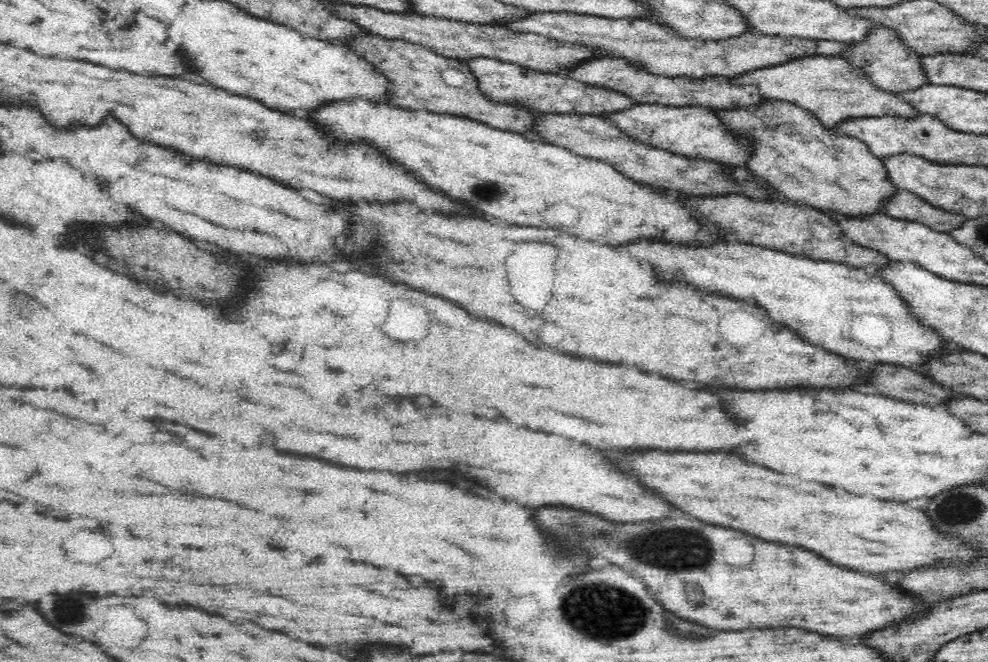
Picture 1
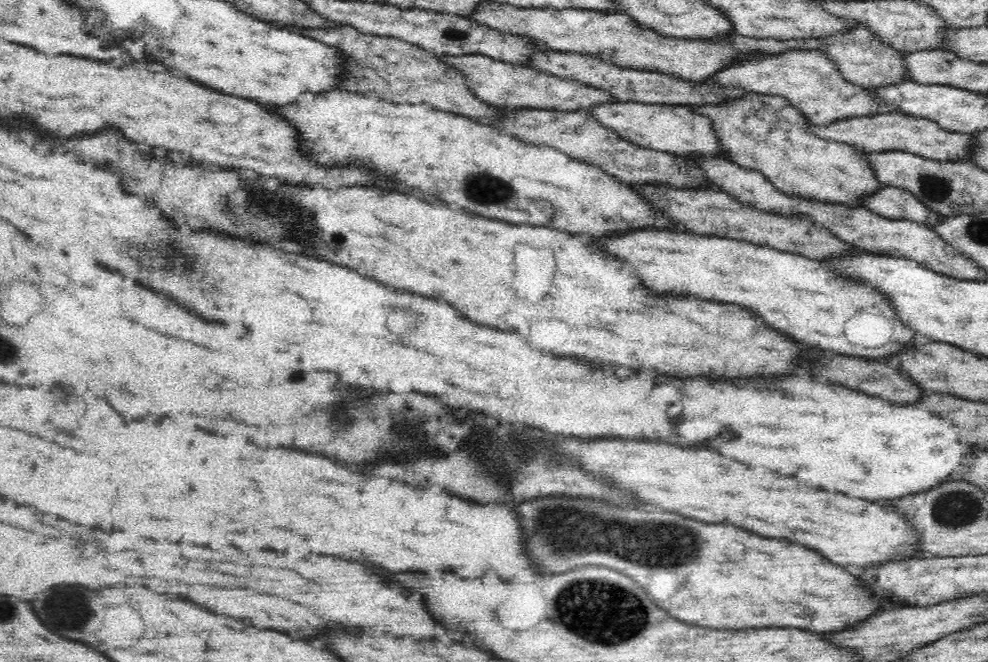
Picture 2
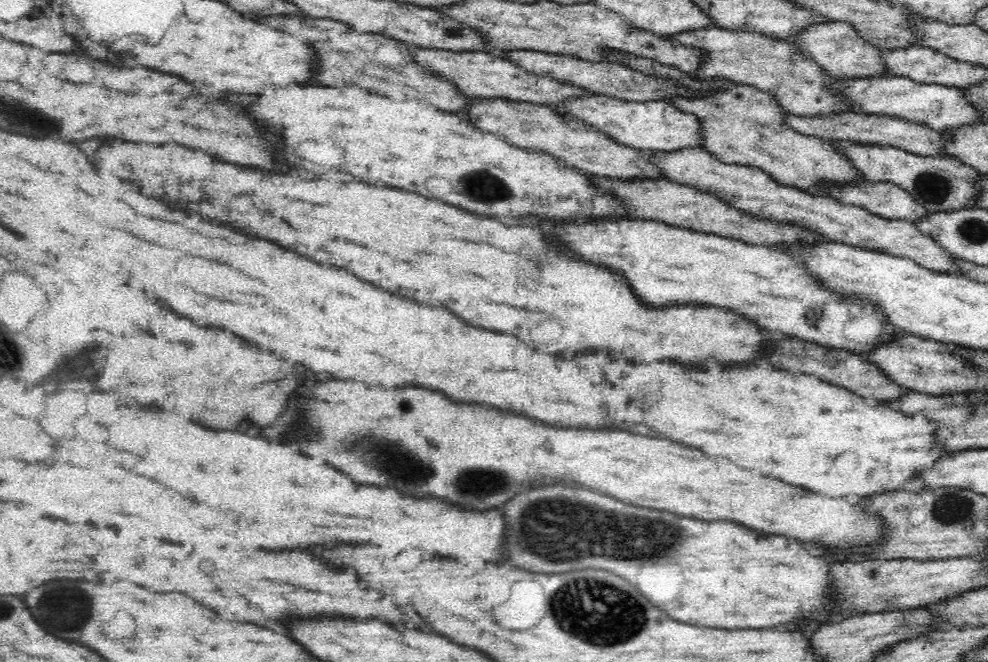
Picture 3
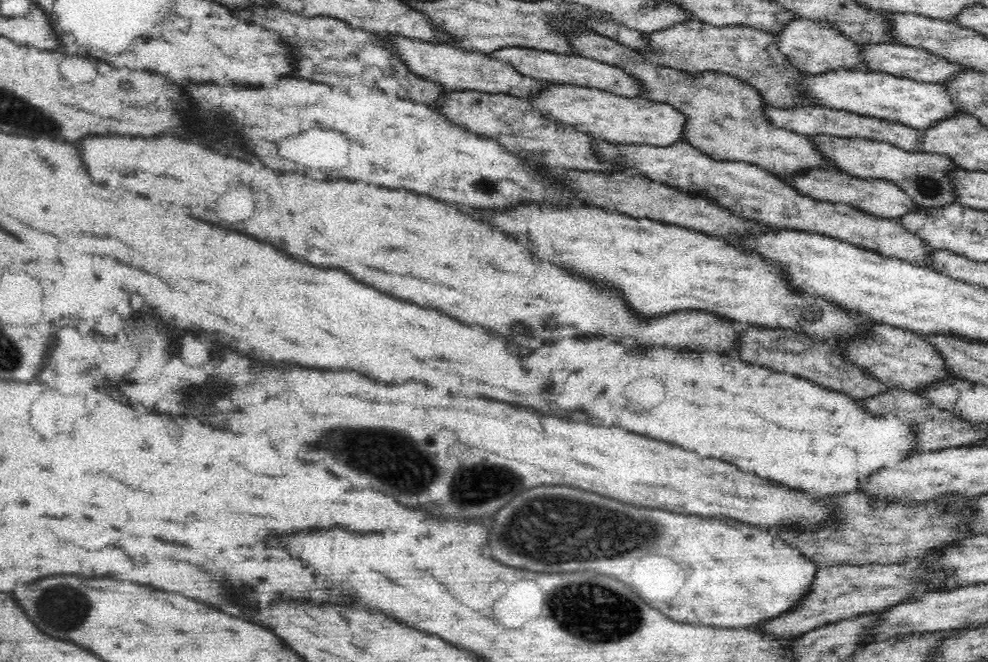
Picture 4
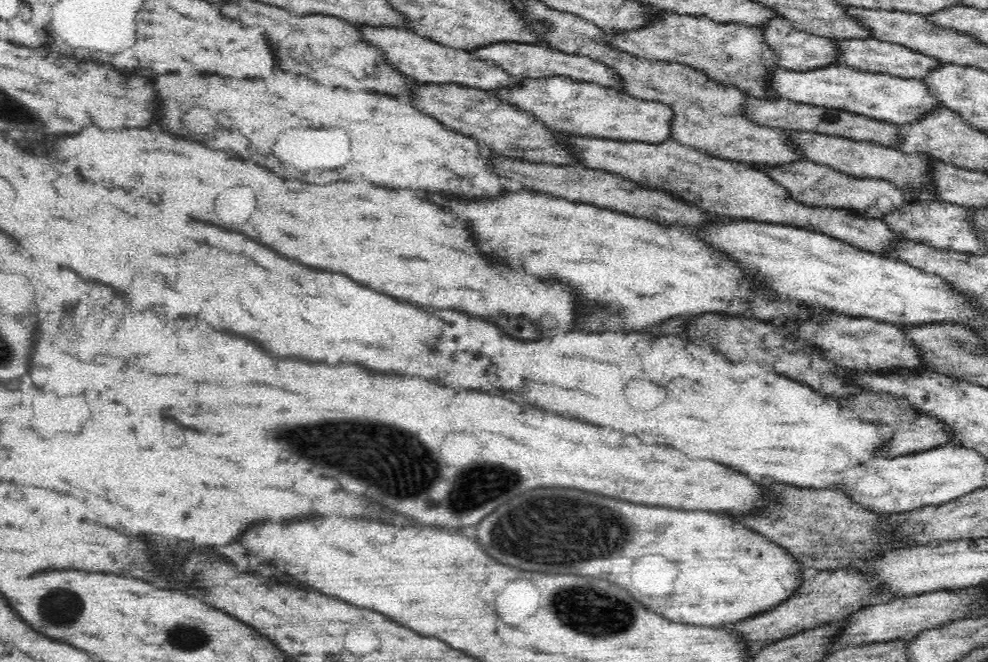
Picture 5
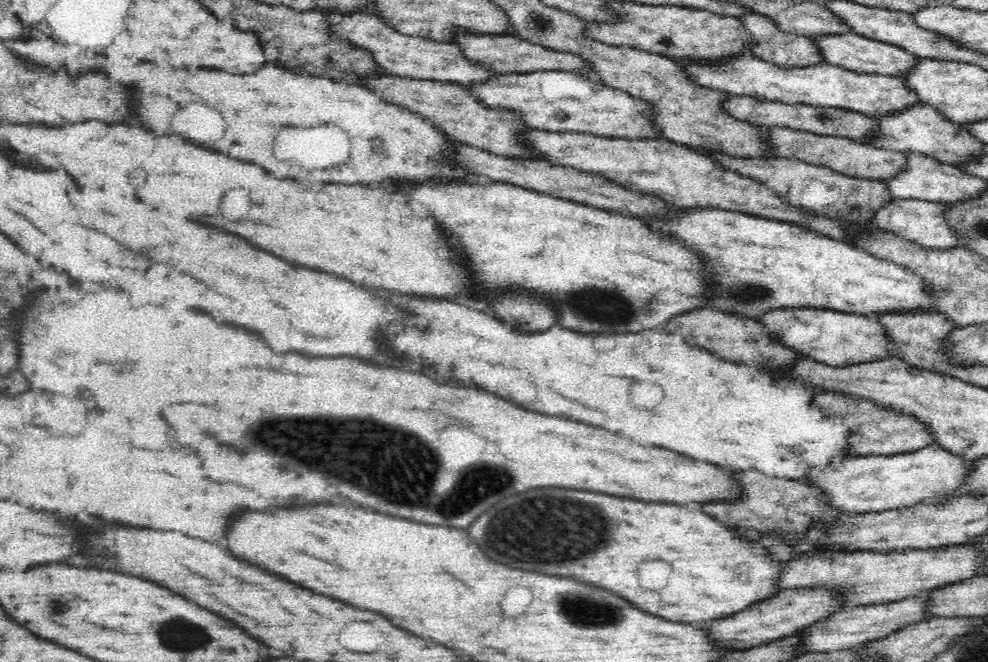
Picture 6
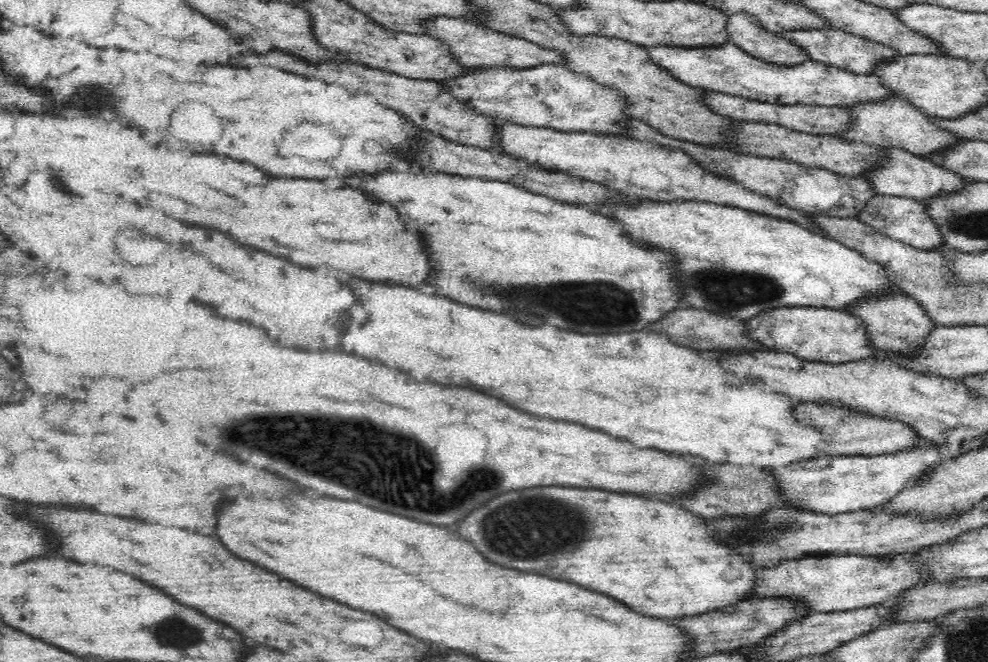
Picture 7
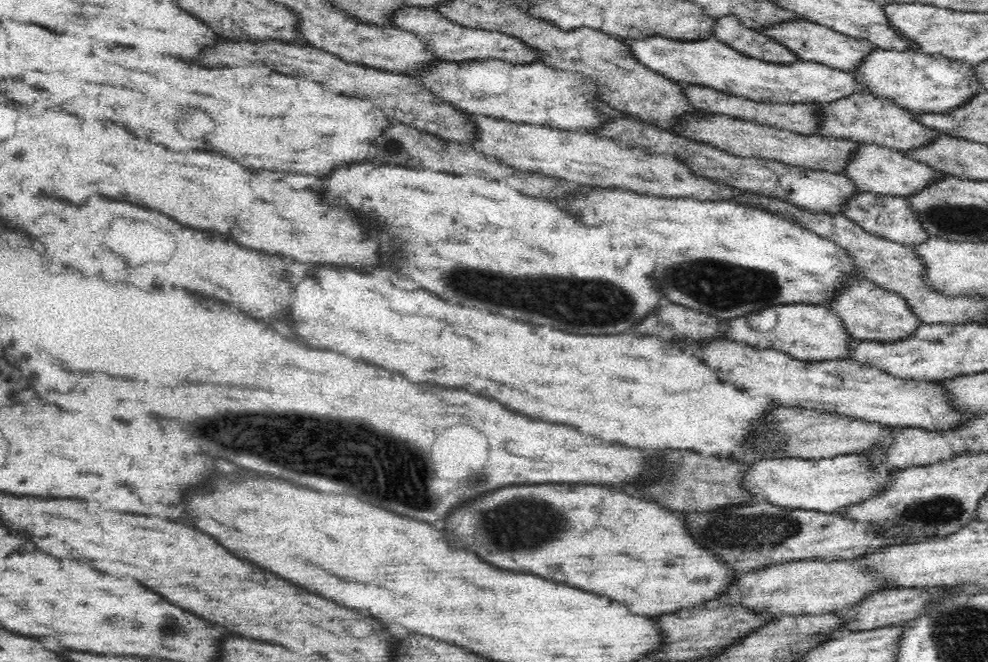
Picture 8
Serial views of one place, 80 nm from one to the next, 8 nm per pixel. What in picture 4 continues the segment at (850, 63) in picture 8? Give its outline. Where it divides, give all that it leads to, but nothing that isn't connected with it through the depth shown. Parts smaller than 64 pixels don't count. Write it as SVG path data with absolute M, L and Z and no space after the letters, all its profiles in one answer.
M894 42L891 45L885 44L864 44L863 45L864 66L859 70L882 71L897 77L911 78L918 82L944 84L958 78L958 74L968 73L972 68L960 63L955 63L929 50L902 45Z

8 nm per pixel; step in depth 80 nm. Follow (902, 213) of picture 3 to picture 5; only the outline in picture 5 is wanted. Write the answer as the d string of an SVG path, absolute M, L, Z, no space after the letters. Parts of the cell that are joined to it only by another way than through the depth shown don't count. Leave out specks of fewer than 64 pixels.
M800 160L794 164L784 164L784 166L760 166L750 163L750 167L756 167L766 171L770 177L776 179L776 182L786 187L794 199L800 203L812 206L842 207L854 211L857 215L864 218L882 219L896 210L900 210L908 201L904 191L898 188L894 183L882 179L863 179L844 174L832 167L814 162L812 160Z

